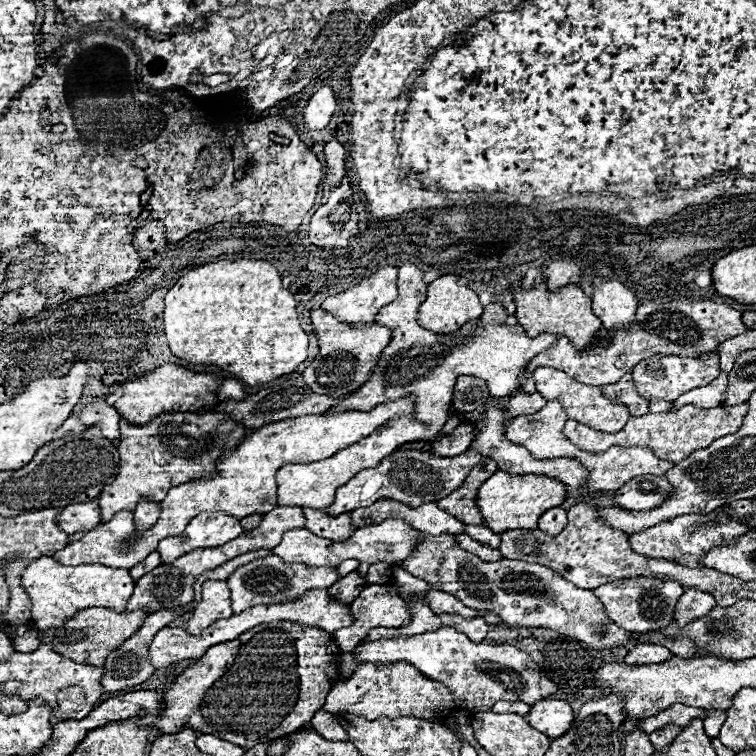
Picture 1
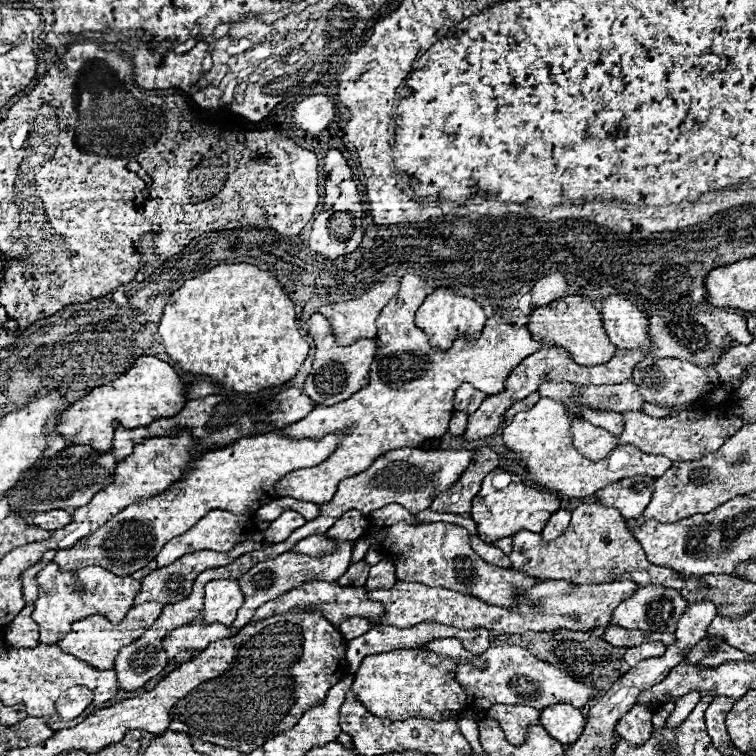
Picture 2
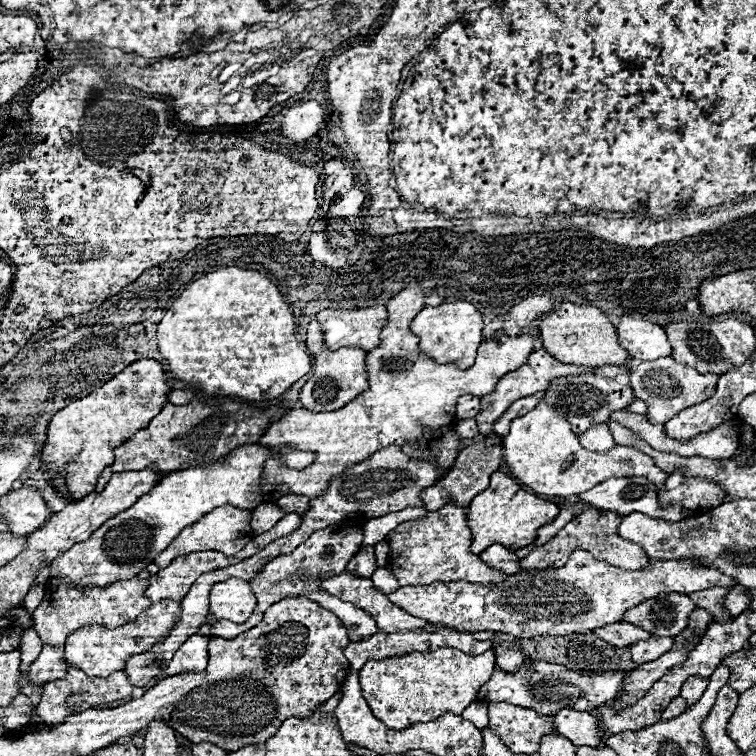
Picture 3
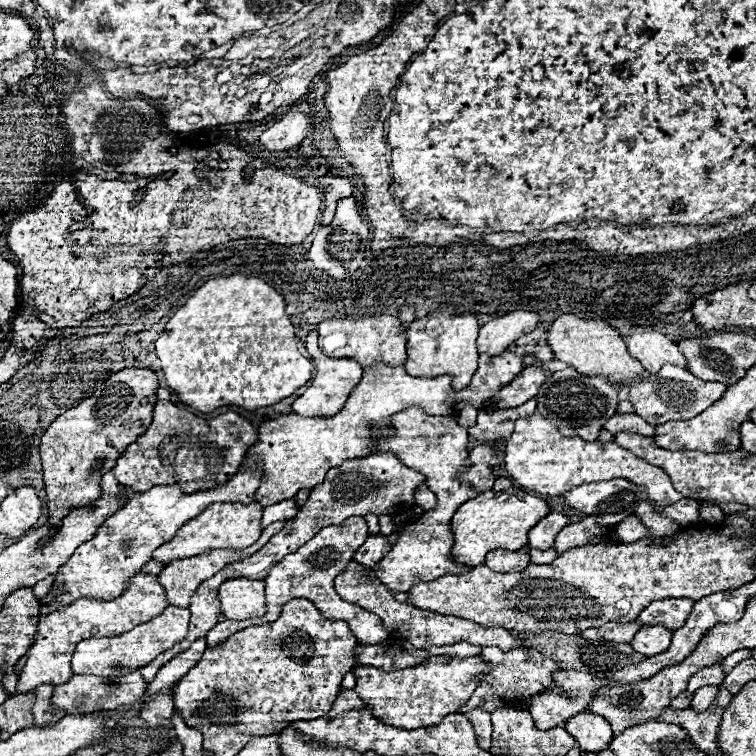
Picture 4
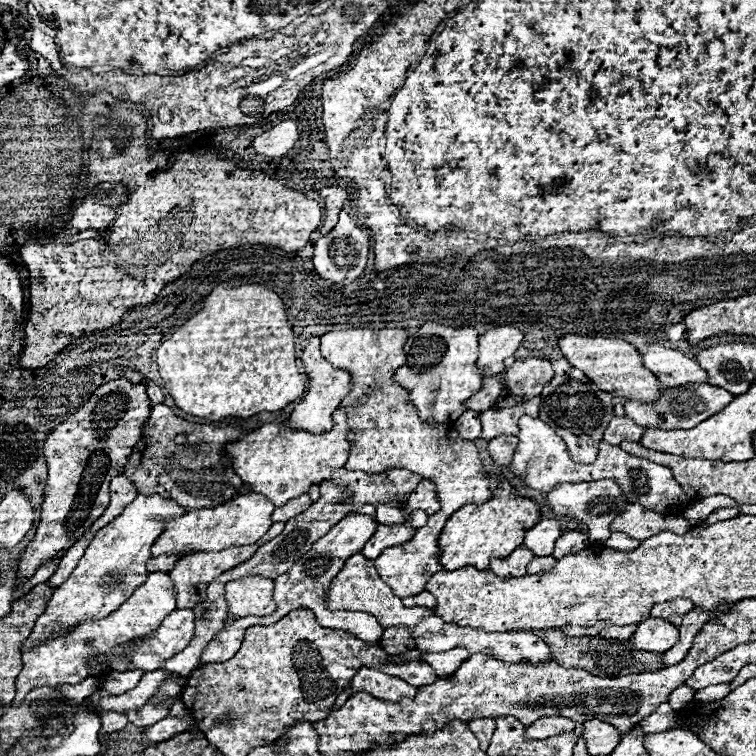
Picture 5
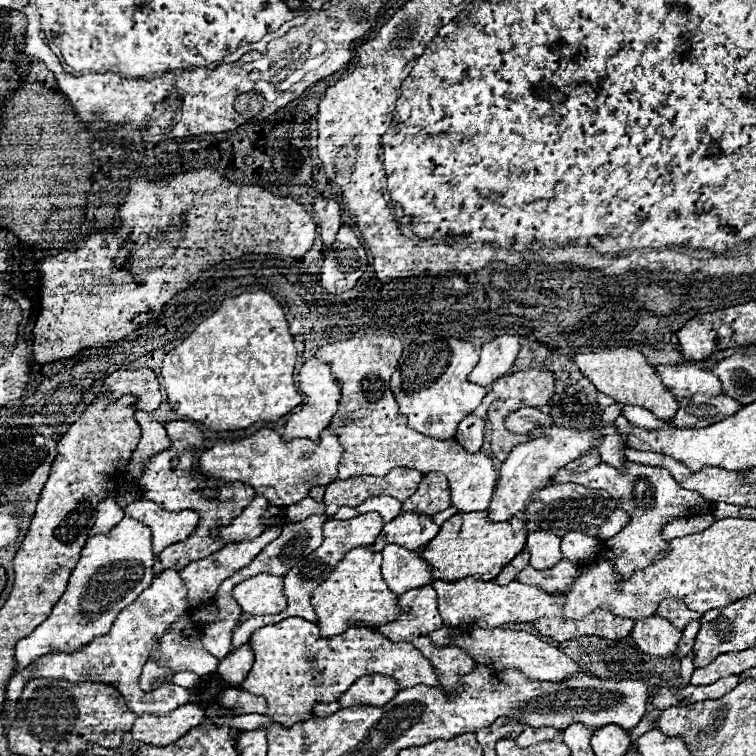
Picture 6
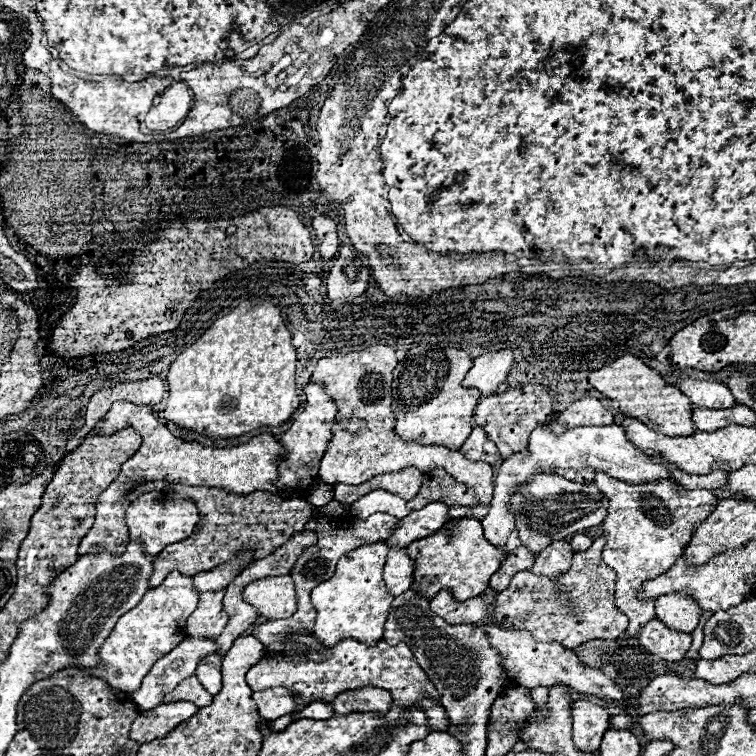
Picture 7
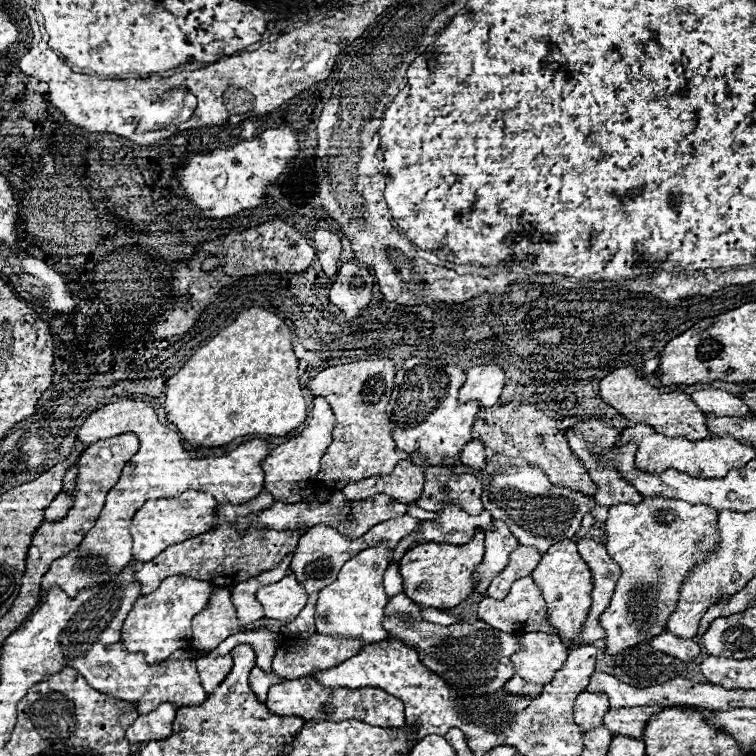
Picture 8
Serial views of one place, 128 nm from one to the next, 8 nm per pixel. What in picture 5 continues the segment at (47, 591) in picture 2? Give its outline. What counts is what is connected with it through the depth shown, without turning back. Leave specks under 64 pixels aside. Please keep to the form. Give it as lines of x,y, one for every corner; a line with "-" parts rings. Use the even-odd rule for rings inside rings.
166,572
148,574
146,582
138,586
136,592
106,618
84,620
72,630
60,632
52,638
44,638
38,646
24,652
24,668
16,678
16,698
12,700
12,706
20,706
24,702
24,696
40,686
80,684
90,676
86,668
86,658
90,658
92,654
106,654
118,644
126,644
134,638
148,636
154,628
158,628
158,622
162,622
162,618
166,618
166,614
170,614
172,610
176,610
176,590
170,576

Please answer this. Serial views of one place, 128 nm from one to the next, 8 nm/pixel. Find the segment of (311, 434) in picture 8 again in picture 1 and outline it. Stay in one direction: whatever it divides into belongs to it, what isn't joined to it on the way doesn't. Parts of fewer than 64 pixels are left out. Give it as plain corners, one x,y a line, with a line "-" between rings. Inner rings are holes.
318,308
312,312
312,324
314,332
320,344
320,350
312,364
302,372
302,380
316,392
316,394
326,394
326,396
342,396
358,390
370,374
372,368
376,366
382,350
390,344
392,340
392,330
380,324
362,324
362,326
350,326
340,322
334,314

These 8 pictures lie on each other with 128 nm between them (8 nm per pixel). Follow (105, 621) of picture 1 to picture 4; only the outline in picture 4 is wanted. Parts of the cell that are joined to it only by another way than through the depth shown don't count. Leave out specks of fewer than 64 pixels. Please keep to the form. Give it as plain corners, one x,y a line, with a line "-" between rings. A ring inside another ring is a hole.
168,606
160,616
136,626
134,630
118,636
104,636
104,638
88,638
76,644
74,656
72,656
72,670
76,674
126,674
130,670
138,670
140,666
150,664
158,654
174,646
174,642
180,642
186,638
188,630
188,608

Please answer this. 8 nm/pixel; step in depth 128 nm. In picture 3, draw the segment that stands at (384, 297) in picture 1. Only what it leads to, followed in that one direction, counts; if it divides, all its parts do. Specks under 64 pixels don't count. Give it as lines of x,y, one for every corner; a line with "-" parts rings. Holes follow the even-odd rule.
382,304
358,310
322,310
316,320
322,324
324,340
330,350
360,346
366,352
380,344
380,330
386,320

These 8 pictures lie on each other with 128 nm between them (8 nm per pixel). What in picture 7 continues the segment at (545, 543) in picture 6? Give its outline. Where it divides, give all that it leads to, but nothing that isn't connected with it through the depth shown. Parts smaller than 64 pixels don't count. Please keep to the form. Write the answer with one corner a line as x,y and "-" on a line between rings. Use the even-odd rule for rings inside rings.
564,540
552,542
542,552
536,554
532,572
554,578
556,574
564,574
570,568
572,556
574,556
574,548
568,542
564,542

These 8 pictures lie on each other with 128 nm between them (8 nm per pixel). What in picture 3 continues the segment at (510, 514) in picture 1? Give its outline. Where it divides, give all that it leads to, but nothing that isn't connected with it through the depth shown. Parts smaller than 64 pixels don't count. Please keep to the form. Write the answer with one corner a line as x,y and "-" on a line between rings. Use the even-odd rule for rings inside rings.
494,472
490,476
490,486
472,498
468,506
468,526
472,528
472,552
480,554
486,546
494,542
510,548
524,548
536,540
536,532
546,522
552,522
560,508
554,502
542,500
530,492
524,492
522,486
504,472

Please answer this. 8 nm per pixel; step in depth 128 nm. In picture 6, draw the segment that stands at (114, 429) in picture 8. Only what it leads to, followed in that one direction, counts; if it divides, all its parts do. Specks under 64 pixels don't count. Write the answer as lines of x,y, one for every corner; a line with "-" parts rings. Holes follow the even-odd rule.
136,410
134,414
136,422
140,424
142,428
142,438
138,442
138,448
134,450
134,456
132,456
132,462
128,464
126,468
126,474
122,478
122,484
134,484
140,474
142,474
142,466
160,450
166,450
170,446
170,438
164,430
164,426
154,420
150,416
150,412
144,412
144,410
-
262,428
250,438
230,442
230,444
214,444
210,450
198,454
200,472
214,474
226,482
244,482
270,500
272,506
290,506
308,496
314,486
328,486
338,478
338,462
342,460
344,448
338,442
332,428
326,428
322,438
306,440
296,438
292,442
284,442
276,430
-
112,494
110,498
102,500
102,502
98,504
98,516
96,516
94,528
90,530
90,536
100,534
100,532
106,534
110,528
114,528
114,526
122,520
122,516
124,516
124,512
122,512
122,508
114,502
114,494

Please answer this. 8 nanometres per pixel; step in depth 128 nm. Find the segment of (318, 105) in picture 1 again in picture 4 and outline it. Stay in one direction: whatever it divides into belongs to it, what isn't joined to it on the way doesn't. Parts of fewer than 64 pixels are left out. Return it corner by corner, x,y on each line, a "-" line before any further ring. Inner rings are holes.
290,110
282,120
272,124
260,136
260,144
266,150
290,150
298,146
306,134
308,134
308,116

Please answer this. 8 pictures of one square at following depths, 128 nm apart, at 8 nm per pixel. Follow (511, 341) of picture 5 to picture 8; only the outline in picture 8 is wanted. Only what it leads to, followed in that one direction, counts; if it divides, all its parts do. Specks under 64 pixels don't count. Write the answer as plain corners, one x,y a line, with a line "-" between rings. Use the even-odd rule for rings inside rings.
498,364
472,366
466,372
466,382
460,388
460,402
478,400
480,406
492,406
502,394
504,372

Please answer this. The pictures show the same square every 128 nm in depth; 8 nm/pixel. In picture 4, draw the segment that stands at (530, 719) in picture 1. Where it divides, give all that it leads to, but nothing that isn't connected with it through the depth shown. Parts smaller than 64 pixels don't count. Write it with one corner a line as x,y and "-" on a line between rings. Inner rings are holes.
580,712
568,718
564,728
584,752
602,752
612,740
610,724
604,718
590,712

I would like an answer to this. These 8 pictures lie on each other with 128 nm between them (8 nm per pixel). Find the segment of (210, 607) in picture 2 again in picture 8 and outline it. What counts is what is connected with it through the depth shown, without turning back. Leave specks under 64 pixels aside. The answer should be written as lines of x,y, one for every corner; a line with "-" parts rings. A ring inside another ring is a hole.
294,574
284,576
276,584
262,586
256,598
264,606
264,616
272,620
292,620
306,606
306,590
296,582

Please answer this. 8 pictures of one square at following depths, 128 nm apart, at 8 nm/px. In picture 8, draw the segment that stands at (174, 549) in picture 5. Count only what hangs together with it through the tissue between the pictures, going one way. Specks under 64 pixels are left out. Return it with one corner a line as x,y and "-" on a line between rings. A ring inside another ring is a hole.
186,490
174,498
144,502
142,508
134,514
130,526
130,534
134,540
134,548
132,548
134,558
140,562
150,562
150,558
156,558
164,548
210,531
216,526
213,515
216,504
218,502
210,492
194,492
194,490

